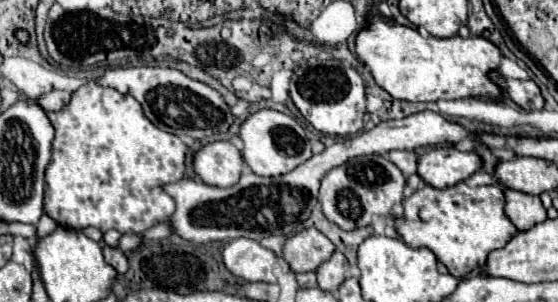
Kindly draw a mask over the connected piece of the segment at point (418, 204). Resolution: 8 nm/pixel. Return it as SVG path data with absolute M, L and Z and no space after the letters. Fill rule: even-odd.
M459 182L443 190L425 186L413 192L413 196L403 202L403 214L395 216L393 222L395 222L395 230L399 232L405 244L427 246L437 256L437 260L447 266L447 270L453 276L463 276L463 274L473 272L475 268L479 268L479 264L483 264L489 252L505 248L509 240L517 236L519 232L517 226L505 214L505 192L501 186L473 186L471 188L465 182Z

